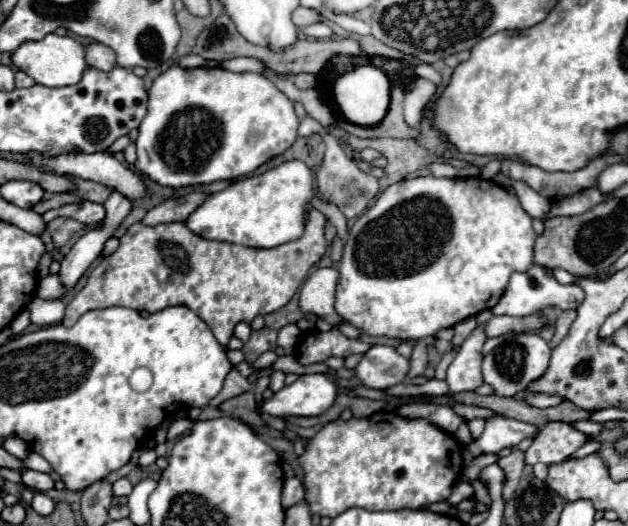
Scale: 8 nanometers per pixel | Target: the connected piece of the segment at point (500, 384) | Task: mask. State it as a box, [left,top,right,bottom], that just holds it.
[482,334,550,398]

